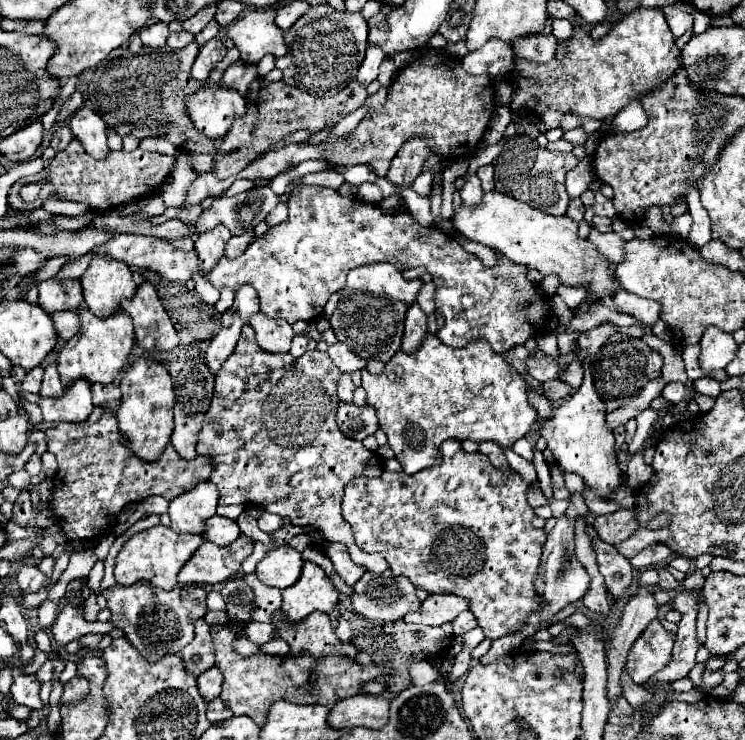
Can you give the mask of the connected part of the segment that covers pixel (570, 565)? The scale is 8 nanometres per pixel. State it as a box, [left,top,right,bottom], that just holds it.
[528,515,590,625]

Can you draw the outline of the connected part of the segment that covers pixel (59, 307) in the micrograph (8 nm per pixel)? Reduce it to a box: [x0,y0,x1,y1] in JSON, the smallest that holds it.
[38,277,84,313]

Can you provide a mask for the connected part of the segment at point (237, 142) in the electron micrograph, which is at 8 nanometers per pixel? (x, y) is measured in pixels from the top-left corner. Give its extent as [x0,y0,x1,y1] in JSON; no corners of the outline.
[212,77,368,179]

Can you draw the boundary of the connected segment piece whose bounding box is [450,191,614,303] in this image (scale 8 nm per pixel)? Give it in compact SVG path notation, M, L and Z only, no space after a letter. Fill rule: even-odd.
M488 191L482 195L482 201L478 205L460 205L450 221L462 237L506 255L512 263L528 265L532 269L538 269L542 275L556 273L564 285L592 287L594 295L586 299L588 303L598 301L606 293L614 295L610 283L610 277L614 275L614 265L606 263L606 259L602 259L602 255L598 255L590 247L590 241L578 239L578 223L566 215L548 215L526 203L520 203L510 195Z

